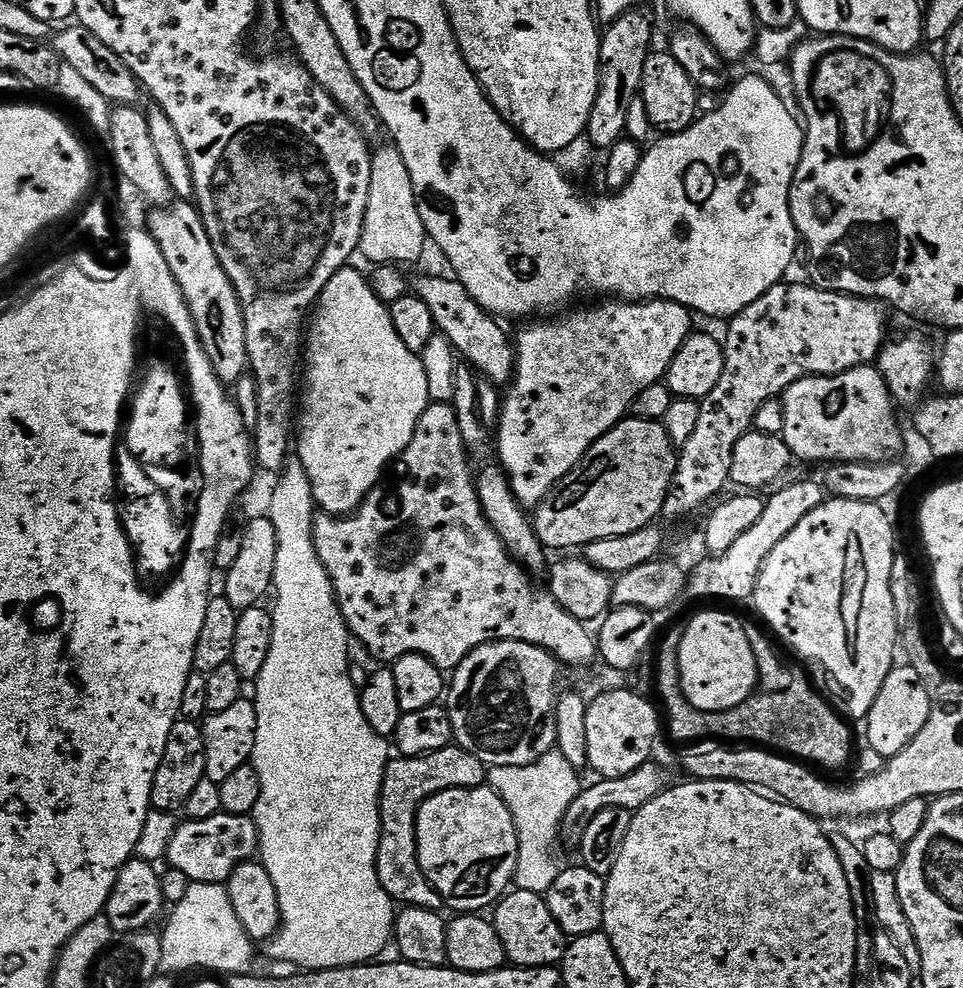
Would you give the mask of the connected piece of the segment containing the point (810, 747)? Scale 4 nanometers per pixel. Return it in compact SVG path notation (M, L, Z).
M683 623L676 624L665 632L663 629L658 640L660 653L656 656L656 692L660 695L662 720L666 725L666 732L669 732L674 739L681 740L681 745L692 746L705 740L736 742L736 734L744 734L748 728L750 732L752 728L754 730L758 728L758 734L762 734L762 728L766 728L772 732L771 751L809 766L815 766L817 769L844 768L848 764L848 759L850 761L853 759L854 750L852 752L852 732L848 729L849 721L839 711L836 713L806 681L800 678L793 679L790 690L761 691L730 710L717 712L698 710L688 701L680 685L678 650L684 637L684 629Z

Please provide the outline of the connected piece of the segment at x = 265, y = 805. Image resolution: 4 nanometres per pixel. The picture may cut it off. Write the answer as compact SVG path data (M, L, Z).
M295 454L289 455L287 464L284 465L275 480L276 485L272 488L272 501L268 504L266 515L274 522L274 530L278 534L278 558L272 579L274 593L276 592L276 605L271 605L270 608L272 613L270 654L266 654L266 666L262 666L260 677L254 681L258 734L250 761L258 774L258 782L262 782L262 794L258 798L258 806L254 813L256 829L260 835L258 860L270 874L270 882L274 882L274 890L278 890L278 906L280 907L280 928L276 935L267 941L266 948L274 959L285 960L286 963L293 964L296 967L293 969L326 972L329 968L355 968L375 961L379 957L376 955L387 944L389 947L394 940L394 925L398 912L394 907L394 901L388 897L386 890L382 890L382 882L378 882L376 873L376 855L380 841L380 791L384 781L384 771L390 759L390 753L388 753L390 744L385 737L374 734L374 730L370 730L370 722L366 722L366 718L362 715L358 684L352 681L352 676L348 673L350 633L344 624L340 608L336 605L336 587L328 577L328 571L322 566L312 541L314 501L310 478L302 466L300 457Z

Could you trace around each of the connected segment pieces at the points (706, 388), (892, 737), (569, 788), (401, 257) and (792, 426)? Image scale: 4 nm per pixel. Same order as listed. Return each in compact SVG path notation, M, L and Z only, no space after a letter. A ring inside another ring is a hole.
M693 331L682 342L678 354L674 354L674 362L670 362L668 367L666 383L646 386L646 390L642 390L642 394L638 394L638 398L634 398L630 409L631 415L638 420L663 421L666 410L670 410L674 397L682 400L704 400L706 394L710 394L710 390L714 390L714 386L718 386L718 378L722 378L723 365L723 343L717 337L715 340L708 332Z
M901 663L886 674L886 682L882 682L882 690L878 690L878 698L874 698L874 706L870 706L866 717L868 724L867 747L873 748L885 758L898 755L926 726L934 705L930 694L926 694L926 686L922 686L922 678L918 678L918 670L914 670L908 663Z
M555 750L546 753L538 762L530 762L530 766L498 766L497 768L488 768L487 787L493 788L506 802L510 814L514 818L514 826L518 834L518 846L520 847L520 857L516 867L516 879L514 881L516 888L530 890L531 892L547 893L548 887L558 878L562 871L562 864L552 860L552 839L557 839L560 823L574 798L580 793L582 781L579 780L578 770L562 758L562 754Z
M395 146L376 148L372 154L372 177L370 198L366 206L364 229L358 249L359 255L373 260L373 265L394 264L409 266L424 252L426 233L424 223L418 214L414 198L414 186L410 182L410 170L402 162L402 154Z
M879 367L851 368L837 376L804 376L782 393L782 403L784 406L782 435L786 446L797 461L813 460L816 464L821 463L820 465L825 462L885 465L895 461L899 457L896 455L904 448L904 436L900 433L899 422L896 421L897 405Z

